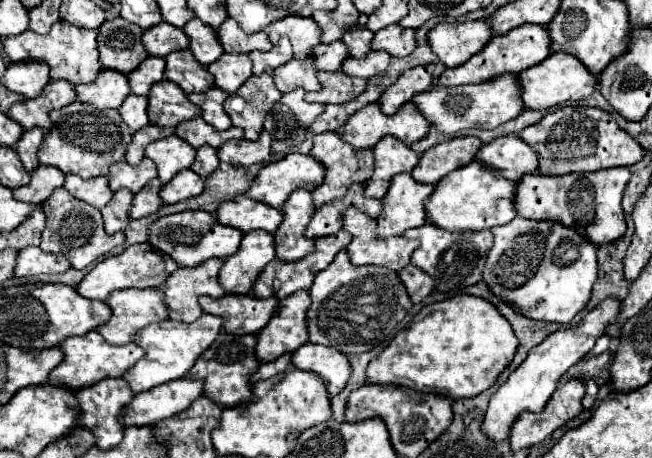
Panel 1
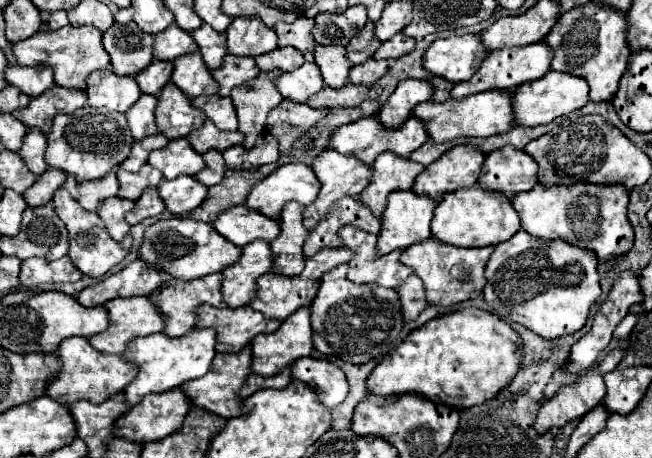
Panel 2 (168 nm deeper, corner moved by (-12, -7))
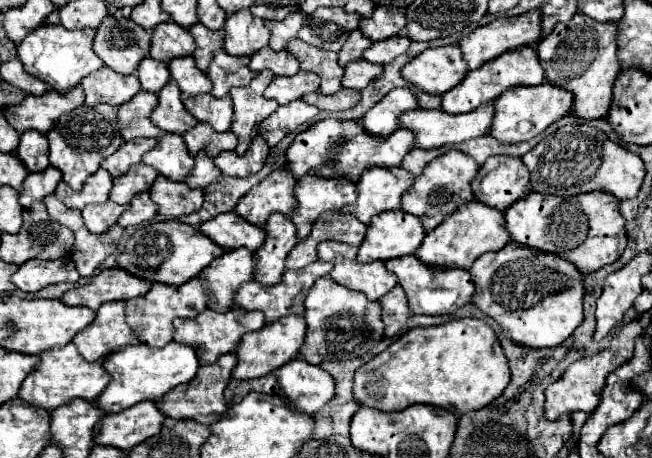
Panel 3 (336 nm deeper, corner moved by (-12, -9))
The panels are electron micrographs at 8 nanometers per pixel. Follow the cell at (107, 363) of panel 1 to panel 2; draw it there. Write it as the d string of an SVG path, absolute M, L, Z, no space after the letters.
M66 338L56 354L62 362L62 370L58 378L48 386L46 394L60 404L72 404L76 400L88 400L92 404L100 404L112 398L116 392L122 392L136 376L134 364L130 364L122 356L98 352L96 348L92 348L88 338Z

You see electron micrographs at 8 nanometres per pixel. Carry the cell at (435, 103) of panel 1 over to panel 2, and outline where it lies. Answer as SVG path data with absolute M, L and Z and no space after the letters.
M478 92L474 96L462 98L462 100L446 100L446 102L422 102L414 108L416 118L420 118L428 134L434 142L448 142L456 138L466 138L466 136L494 136L494 134L504 134L510 128L514 128L516 118L514 118L514 108L512 108L512 92Z

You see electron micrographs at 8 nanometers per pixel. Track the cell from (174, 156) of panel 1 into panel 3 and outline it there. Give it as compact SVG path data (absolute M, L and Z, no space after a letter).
M164 134L158 138L158 144L144 154L142 162L166 178L182 180L184 174L190 174L194 160L188 154L180 134Z

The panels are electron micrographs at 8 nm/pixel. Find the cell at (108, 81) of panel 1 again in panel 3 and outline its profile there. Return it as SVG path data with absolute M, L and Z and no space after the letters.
M106 66L86 76L80 82L80 86L86 92L88 106L96 106L96 104L120 106L128 102L136 92L140 92L140 80L136 78L136 74L122 76L116 74L114 70L108 70Z

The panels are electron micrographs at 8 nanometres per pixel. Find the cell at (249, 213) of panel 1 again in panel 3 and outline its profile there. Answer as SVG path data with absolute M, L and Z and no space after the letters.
M236 212L218 214L216 218L206 220L200 224L200 230L224 250L236 250L240 246L256 250L260 248L260 242L264 242L264 230L244 222Z

